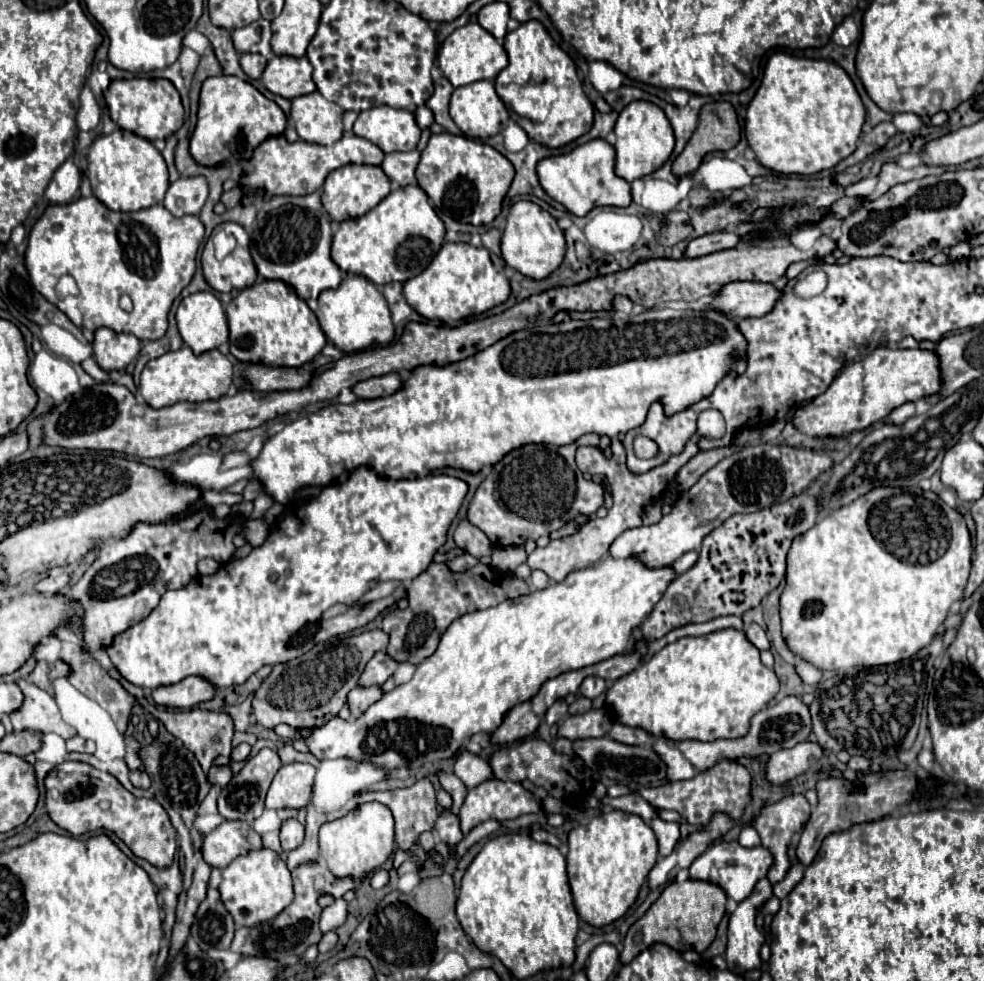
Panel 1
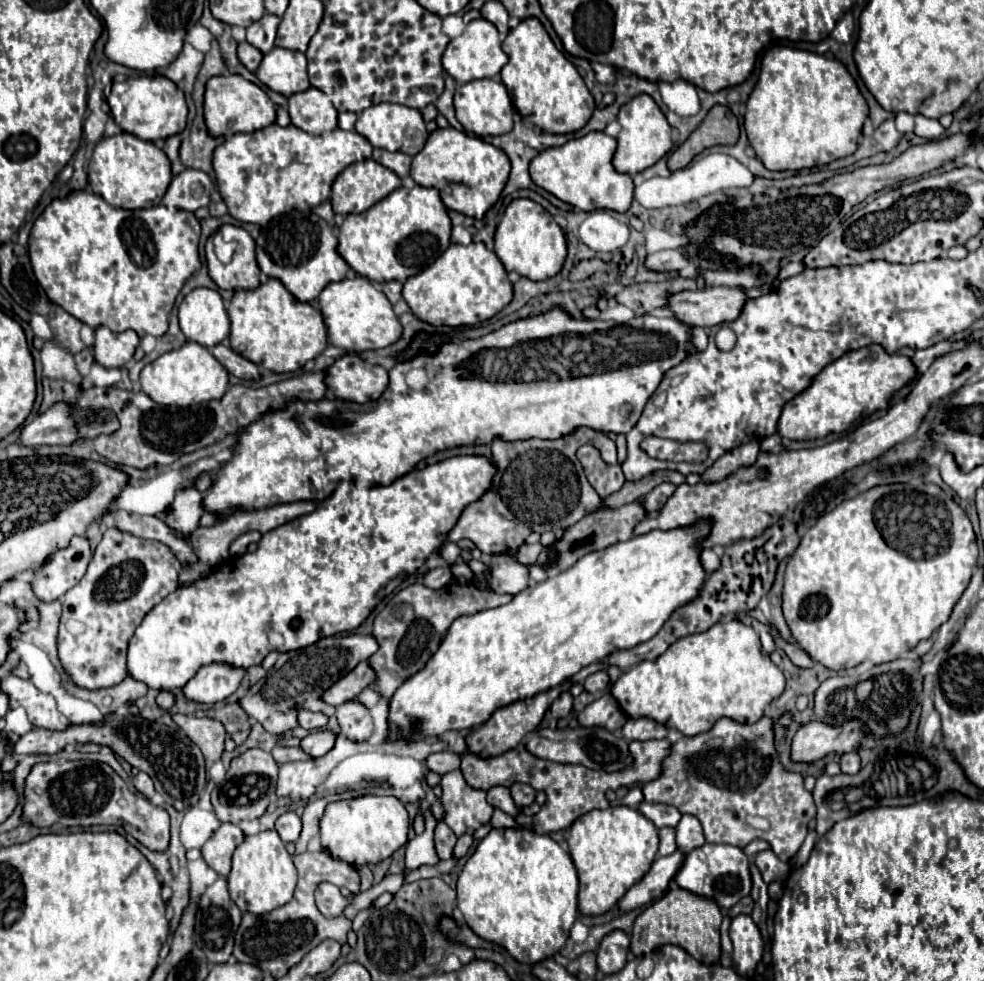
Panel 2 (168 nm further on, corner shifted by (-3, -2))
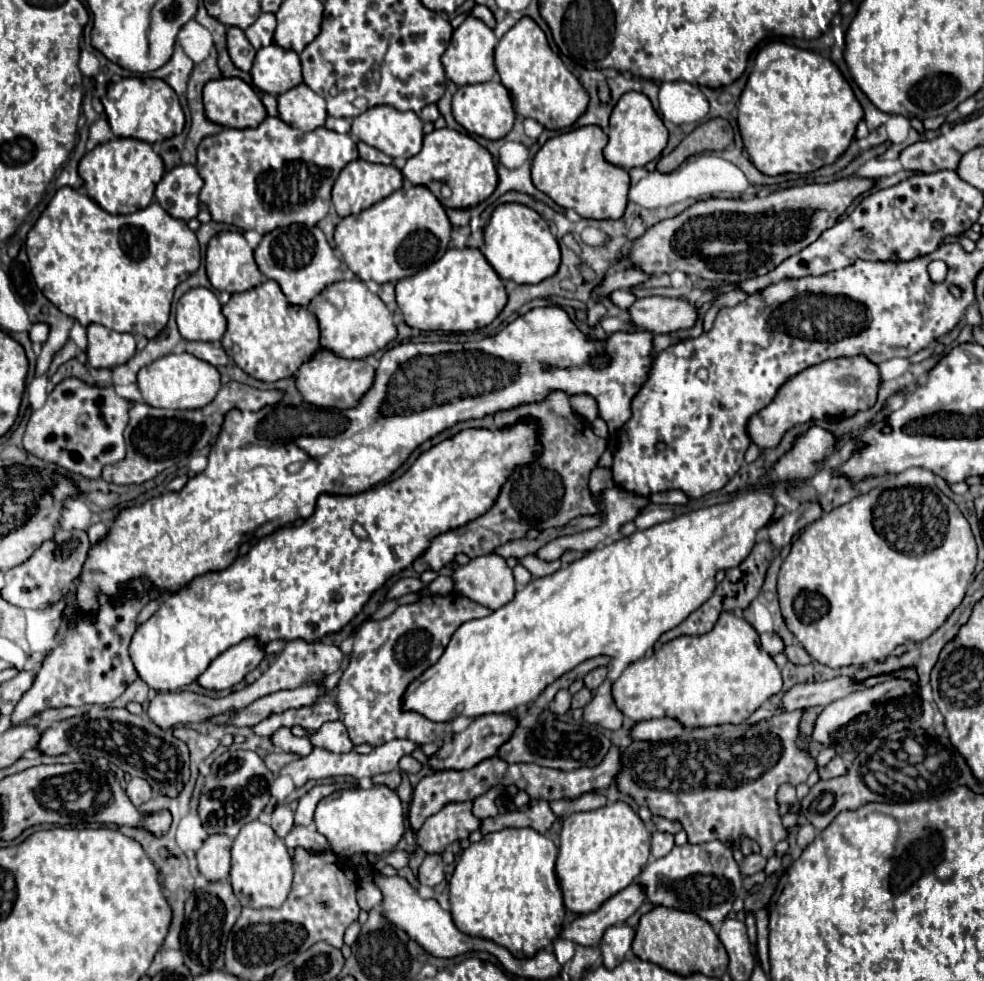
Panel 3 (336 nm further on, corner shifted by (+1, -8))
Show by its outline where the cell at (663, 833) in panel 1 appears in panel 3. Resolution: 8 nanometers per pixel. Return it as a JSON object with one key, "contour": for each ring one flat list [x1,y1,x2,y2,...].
{"contour":[[654,832,652,834,652,856,660,858,666,856,670,850,674,848,674,836,666,834,666,832]]}

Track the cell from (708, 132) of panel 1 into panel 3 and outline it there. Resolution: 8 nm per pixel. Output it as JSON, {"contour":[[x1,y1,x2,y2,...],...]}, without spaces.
{"contour":[[712,118,704,124,700,124,692,134,688,134,674,152,668,156,662,156,658,160,656,170,658,172,672,172,676,170,688,156,700,154,700,152,712,152,712,150,724,150,732,144,734,130,728,120,724,118]]}

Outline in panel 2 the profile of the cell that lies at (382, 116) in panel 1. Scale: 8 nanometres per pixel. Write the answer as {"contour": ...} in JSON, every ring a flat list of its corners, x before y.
{"contour":[[388,102,370,106,368,110,364,110,356,120,356,132,362,134,374,148,384,148,390,152,404,152,408,156,418,154,424,148,426,138,428,138,422,114,416,108,388,104]]}

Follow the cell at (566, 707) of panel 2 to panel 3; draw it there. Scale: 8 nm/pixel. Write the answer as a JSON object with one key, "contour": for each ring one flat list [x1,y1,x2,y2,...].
{"contour":[[560,690,554,696,552,704,548,704,548,710,554,712,556,716,564,716,570,710,570,694,568,694,568,690]]}

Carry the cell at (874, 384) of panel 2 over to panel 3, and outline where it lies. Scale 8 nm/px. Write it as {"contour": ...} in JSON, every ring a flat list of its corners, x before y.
{"contour":[[866,356,854,358,834,358,822,364,810,366,790,378,780,390,778,396,760,410,748,422,748,434,754,444,760,448,776,448,784,434,796,424,806,424,814,420,822,420,824,416,840,418,854,416,856,412,864,412,874,406,880,388,880,370]]}

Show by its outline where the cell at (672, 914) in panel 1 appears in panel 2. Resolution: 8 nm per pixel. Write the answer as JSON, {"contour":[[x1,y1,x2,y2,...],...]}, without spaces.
{"contour":[[670,888,660,900,650,904,636,918,630,950,634,956,646,956,664,944,674,944,692,954,698,962,714,964,720,960,722,954,720,922,722,922,722,910,716,906,716,902,708,902,708,898,700,898,680,888]]}

